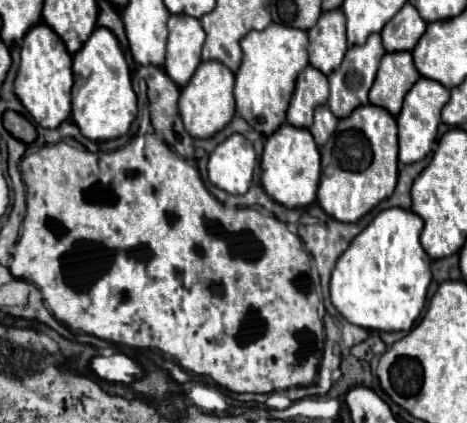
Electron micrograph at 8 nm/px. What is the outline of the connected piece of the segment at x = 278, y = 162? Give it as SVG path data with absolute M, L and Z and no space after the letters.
M283 123L275 135L265 139L265 149L261 155L261 185L265 193L285 207L309 207L315 203L315 193L319 185L319 149L311 139L309 129L291 127Z

